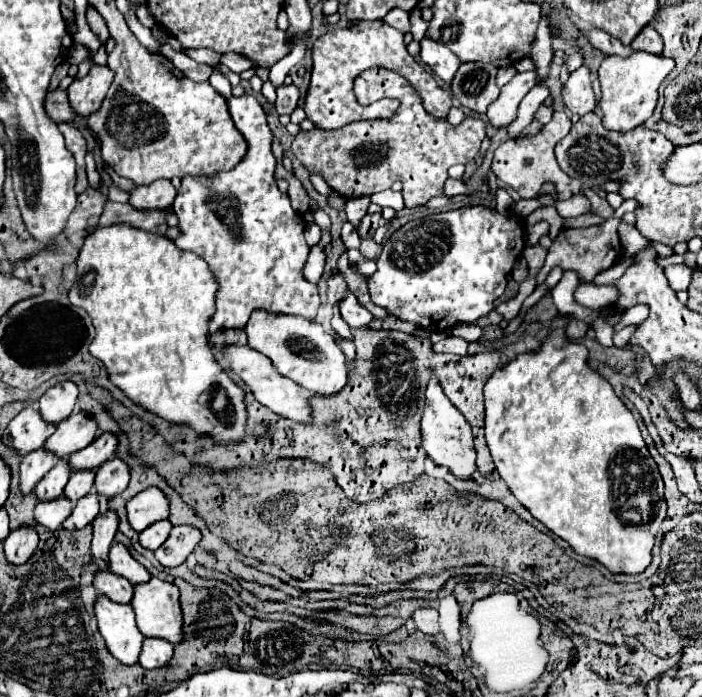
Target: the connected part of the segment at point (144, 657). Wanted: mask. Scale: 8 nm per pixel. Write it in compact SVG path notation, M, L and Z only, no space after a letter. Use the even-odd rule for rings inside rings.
M145 637L139 653L139 665L145 669L161 667L169 661L171 653L173 653L173 645L169 641L163 641L159 637Z

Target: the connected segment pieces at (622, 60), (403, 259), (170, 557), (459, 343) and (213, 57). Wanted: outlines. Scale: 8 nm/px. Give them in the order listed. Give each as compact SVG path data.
M633 51L629 57L621 55L607 55L599 67L599 81L601 81L601 117L607 129L615 131L631 131L643 125L655 109L657 103L657 89L663 79L673 71L675 61L671 57L653 55L647 51Z
M473 205L473 207L461 207L461 209L455 209L455 211L445 211L445 213L435 213L435 215L427 215L427 217L421 217L421 219L415 219L415 221L409 221L405 223L403 227L399 227L399 231L395 231L389 241L383 245L383 253L381 257L377 259L377 271L369 277L369 293L371 293L371 299L375 305L383 307L389 311L389 315L395 315L399 319L405 319L405 321L411 321L415 323L417 327L423 327L423 329L429 329L429 331L445 331L453 325L459 325L459 323L473 323L477 321L479 317L487 315L493 307L495 307L495 301L503 295L505 291L505 285L507 285L507 273L513 269L513 263L517 261L517 257L523 253L525 249L525 227L521 223L517 223L517 219L511 215L501 215L497 209L489 207L489 205Z
M177 525L171 529L167 541L155 551L155 557L163 567L177 567L187 559L187 555L197 547L199 541L201 531L197 527Z
M445 337L439 343L433 345L437 353L455 353L455 355L467 355L467 341L461 337Z
M185 49L185 53L199 63L205 63L205 65L211 65L211 67L221 65L221 55L217 51L211 51L211 49L193 49L193 51Z

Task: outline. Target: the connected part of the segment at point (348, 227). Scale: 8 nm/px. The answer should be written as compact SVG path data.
M345 221L345 223L343 223L341 239L343 239L343 243L345 243L345 247L347 247L347 249L351 249L351 247L355 247L355 249L357 249L357 247L359 247L361 239L359 239L357 229L355 229L355 225L353 225L351 221Z

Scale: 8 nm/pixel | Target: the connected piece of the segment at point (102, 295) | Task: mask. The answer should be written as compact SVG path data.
M133 225L99 227L85 237L77 257L77 279L69 301L83 307L97 331L89 353L103 361L109 379L137 405L175 423L189 423L197 433L209 433L219 441L241 441L245 435L245 391L237 387L217 365L207 341L207 321L213 315L217 283L205 261L195 253L181 251L163 235Z

